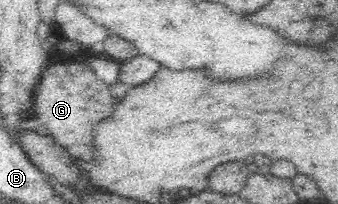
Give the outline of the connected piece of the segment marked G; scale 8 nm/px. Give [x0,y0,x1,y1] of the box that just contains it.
[32,59,116,159]

